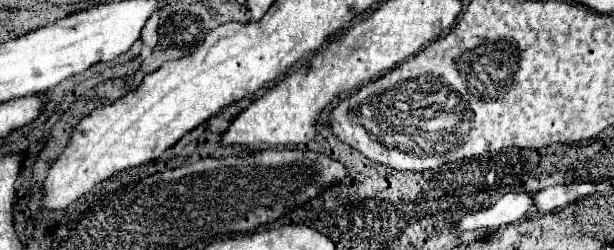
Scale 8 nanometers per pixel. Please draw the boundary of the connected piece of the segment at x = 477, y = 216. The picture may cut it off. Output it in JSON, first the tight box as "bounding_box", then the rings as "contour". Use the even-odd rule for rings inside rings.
{"bounding_box":[456,192,534,232],"contour":[[[528,192],[504,194],[494,206],[466,214],[456,224],[456,228],[462,232],[476,230],[476,228],[490,228],[490,226],[498,228],[498,226],[506,226],[506,224],[514,224],[514,222],[524,220],[532,210],[534,210],[532,194],[528,194]]]}

